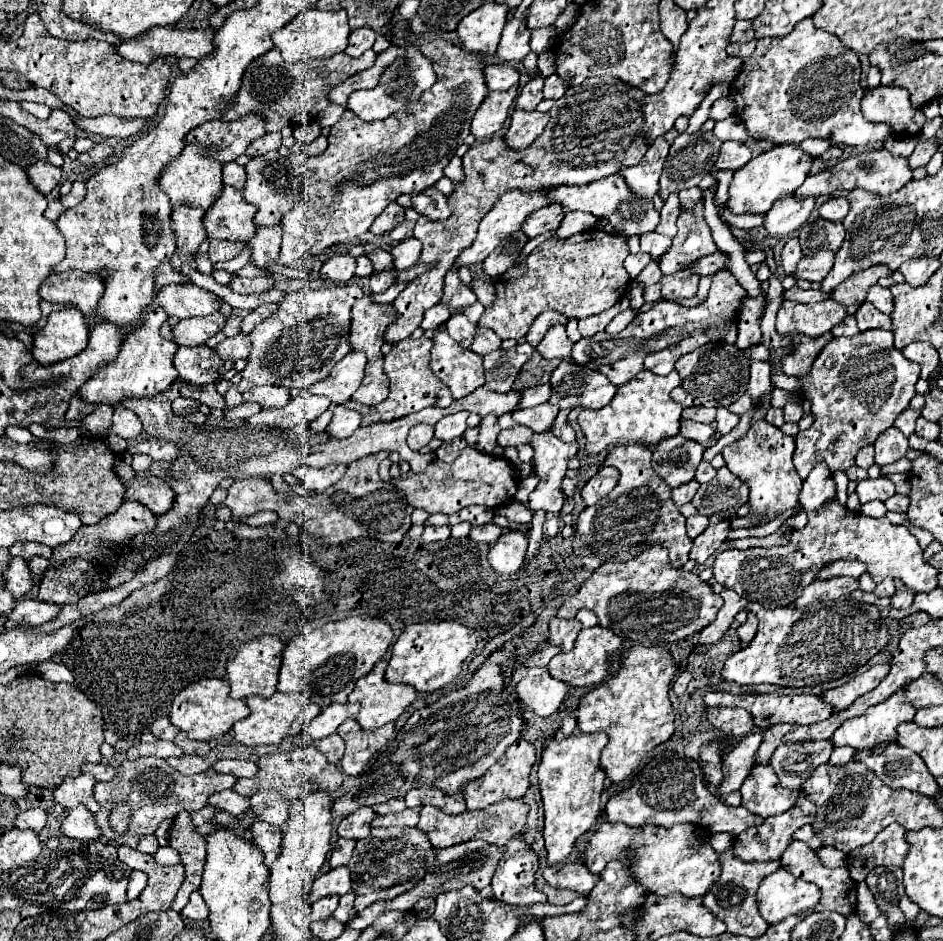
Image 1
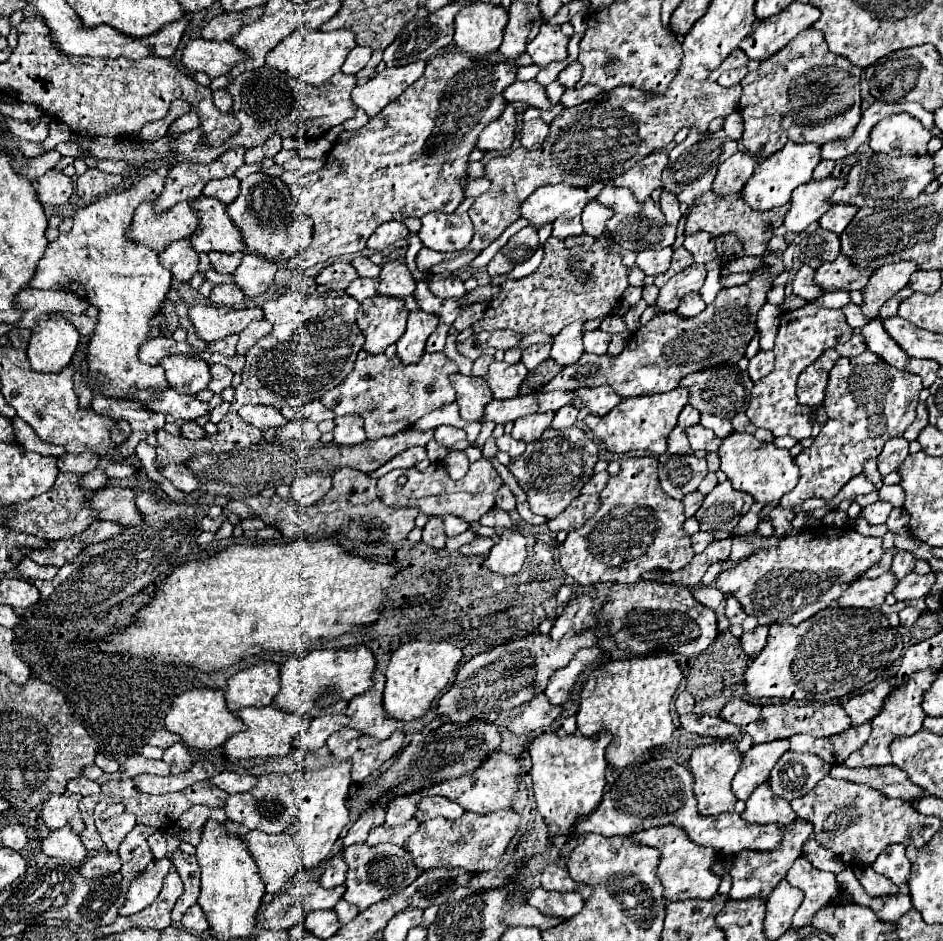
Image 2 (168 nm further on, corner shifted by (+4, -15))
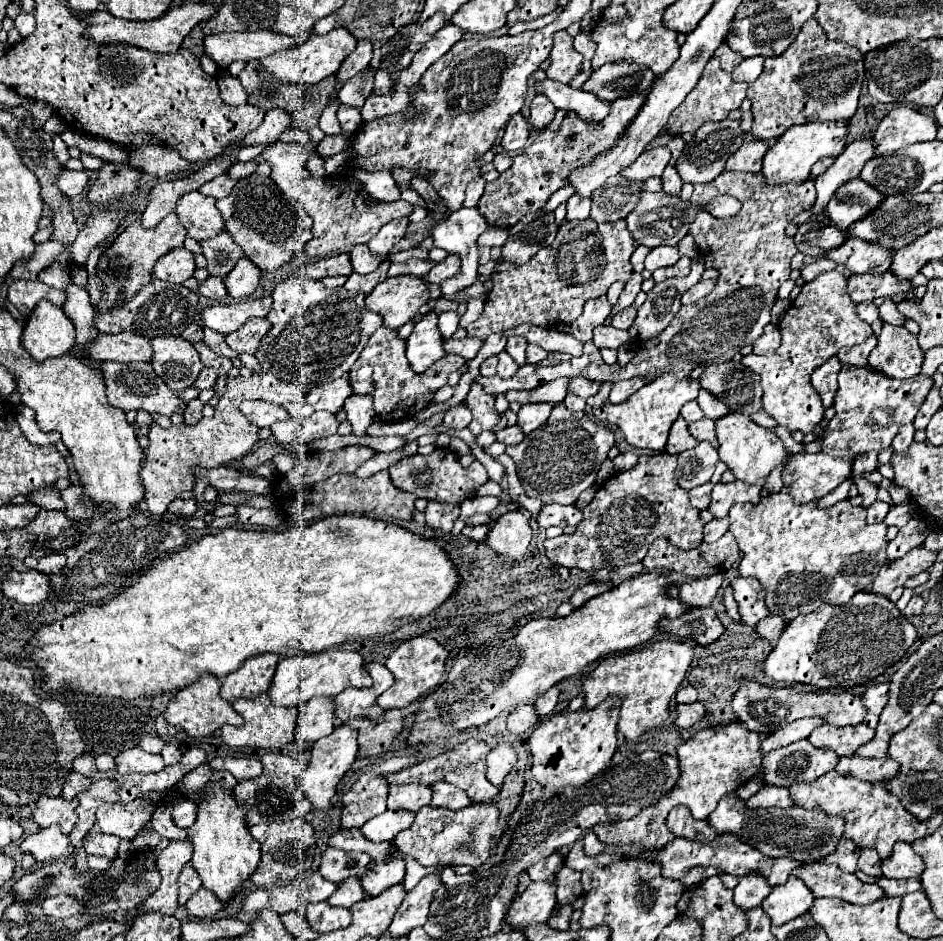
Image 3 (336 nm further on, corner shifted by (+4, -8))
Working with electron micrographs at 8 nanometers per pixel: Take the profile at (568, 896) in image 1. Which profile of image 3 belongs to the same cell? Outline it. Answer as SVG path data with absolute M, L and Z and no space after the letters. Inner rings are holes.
M562 869L556 877L556 899L560 905L570 905L582 895L582 883L580 883L580 873L574 869Z

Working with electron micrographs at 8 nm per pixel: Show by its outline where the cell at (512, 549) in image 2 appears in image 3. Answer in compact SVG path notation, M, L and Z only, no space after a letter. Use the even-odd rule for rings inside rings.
M512 511L498 517L498 521L492 525L486 537L486 543L500 557L516 561L526 555L530 539L532 539L532 529L526 517L518 511Z

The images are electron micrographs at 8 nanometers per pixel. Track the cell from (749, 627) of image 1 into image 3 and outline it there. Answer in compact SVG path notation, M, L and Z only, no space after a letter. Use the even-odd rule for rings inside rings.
M768 615L766 619L762 619L758 625L756 625L756 633L764 639L768 639L770 643L774 643L780 633L782 633L782 625L784 625L784 619L776 617L776 615Z

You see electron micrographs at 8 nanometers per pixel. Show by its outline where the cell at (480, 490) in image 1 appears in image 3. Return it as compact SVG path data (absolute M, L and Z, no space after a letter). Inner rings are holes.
M440 447L428 457L422 457L422 455L406 457L398 461L396 465L392 465L388 471L390 471L390 479L394 487L402 491L410 491L428 501L438 501L438 503L462 503L464 499L472 497L480 485L488 481L486 467L478 459L474 459L470 467L462 467L458 463L456 453L452 453L450 449L440 449Z

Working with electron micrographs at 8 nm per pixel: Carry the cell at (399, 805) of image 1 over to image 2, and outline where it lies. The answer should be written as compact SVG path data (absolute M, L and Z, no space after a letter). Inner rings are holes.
M394 796L388 802L388 812L386 812L386 824L388 826L398 826L414 818L414 812L418 810L416 802L410 800L410 796Z

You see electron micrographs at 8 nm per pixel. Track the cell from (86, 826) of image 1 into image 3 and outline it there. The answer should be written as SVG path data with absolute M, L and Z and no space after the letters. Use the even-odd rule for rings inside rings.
M50 825L46 829L40 829L38 833L28 835L20 849L24 853L32 853L36 861L48 861L48 859L66 859L74 853L74 845L68 841L68 835L60 831L60 825Z

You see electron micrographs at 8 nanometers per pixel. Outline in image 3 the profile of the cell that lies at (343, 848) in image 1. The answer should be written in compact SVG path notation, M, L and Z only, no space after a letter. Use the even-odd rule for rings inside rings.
M328 847L322 853L322 863L318 867L318 873L328 881L338 883L348 877L360 877L362 871L366 869L368 861L370 861L370 857L366 857L366 853L358 853L358 851L346 853L346 851Z

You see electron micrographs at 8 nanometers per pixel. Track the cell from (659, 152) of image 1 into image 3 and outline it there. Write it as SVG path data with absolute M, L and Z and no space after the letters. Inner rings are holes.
M652 147L652 149L646 149L632 165L628 165L626 169L622 169L622 177L630 179L630 181L636 181L636 183L642 183L650 177L660 177L664 167L670 163L672 155L666 147Z

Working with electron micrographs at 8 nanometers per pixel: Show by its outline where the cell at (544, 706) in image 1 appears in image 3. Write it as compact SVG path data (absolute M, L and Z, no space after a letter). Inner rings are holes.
M520 705L516 707L508 717L506 717L506 725L508 731L514 735L522 735L528 729L532 729L538 723L538 711L534 705Z

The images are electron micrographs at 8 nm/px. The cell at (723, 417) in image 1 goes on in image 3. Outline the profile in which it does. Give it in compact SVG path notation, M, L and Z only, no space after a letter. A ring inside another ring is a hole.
M700 389L700 395L698 395L696 401L698 401L700 409L704 411L704 415L706 415L708 419L712 419L712 421L716 421L718 417L730 413L730 409L726 409L726 405L722 405L718 399L714 399L712 393L706 393L704 389Z

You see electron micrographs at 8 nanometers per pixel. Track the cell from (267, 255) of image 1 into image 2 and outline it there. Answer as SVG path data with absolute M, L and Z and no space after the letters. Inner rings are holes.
M246 252L240 266L234 272L234 284L248 298L256 298L272 284L276 270L278 270L276 262L270 262L266 258L252 256Z

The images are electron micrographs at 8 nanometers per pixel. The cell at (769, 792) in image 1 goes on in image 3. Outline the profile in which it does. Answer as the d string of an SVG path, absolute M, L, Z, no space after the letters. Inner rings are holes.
M764 783L760 787L760 791L748 799L750 809L760 809L760 807L790 809L792 805L794 805L794 801L790 799L790 793L788 793L786 787L774 787L774 785L768 785L768 783Z

